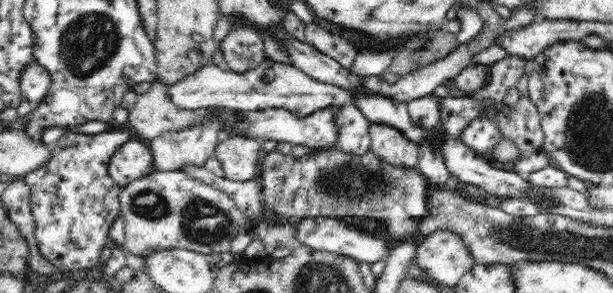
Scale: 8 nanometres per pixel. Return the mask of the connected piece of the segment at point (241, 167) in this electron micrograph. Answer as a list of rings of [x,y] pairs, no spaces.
[[[243,134],[222,136],[214,157],[221,163],[225,176],[236,181],[259,176],[259,168],[264,161],[261,140]]]

